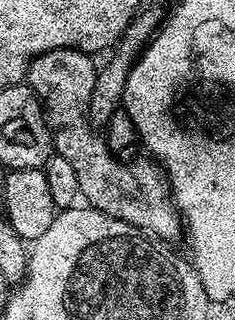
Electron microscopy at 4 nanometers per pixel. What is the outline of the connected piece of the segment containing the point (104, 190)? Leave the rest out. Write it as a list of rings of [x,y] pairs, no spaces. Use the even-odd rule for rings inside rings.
[[[54,49],[48,53],[42,53],[40,57],[35,57],[27,69],[25,81],[43,102],[43,116],[46,117],[47,125],[51,129],[51,143],[54,152],[65,158],[73,167],[73,171],[77,171],[79,192],[82,200],[90,208],[101,211],[113,219],[121,219],[164,243],[175,243],[178,237],[184,236],[185,222],[179,215],[179,208],[175,205],[175,199],[171,195],[171,182],[167,180],[162,165],[151,159],[131,161],[126,165],[123,159],[111,152],[111,146],[92,128],[88,121],[87,108],[90,96],[93,95],[97,72],[97,65],[91,61],[94,60],[79,49]]]

